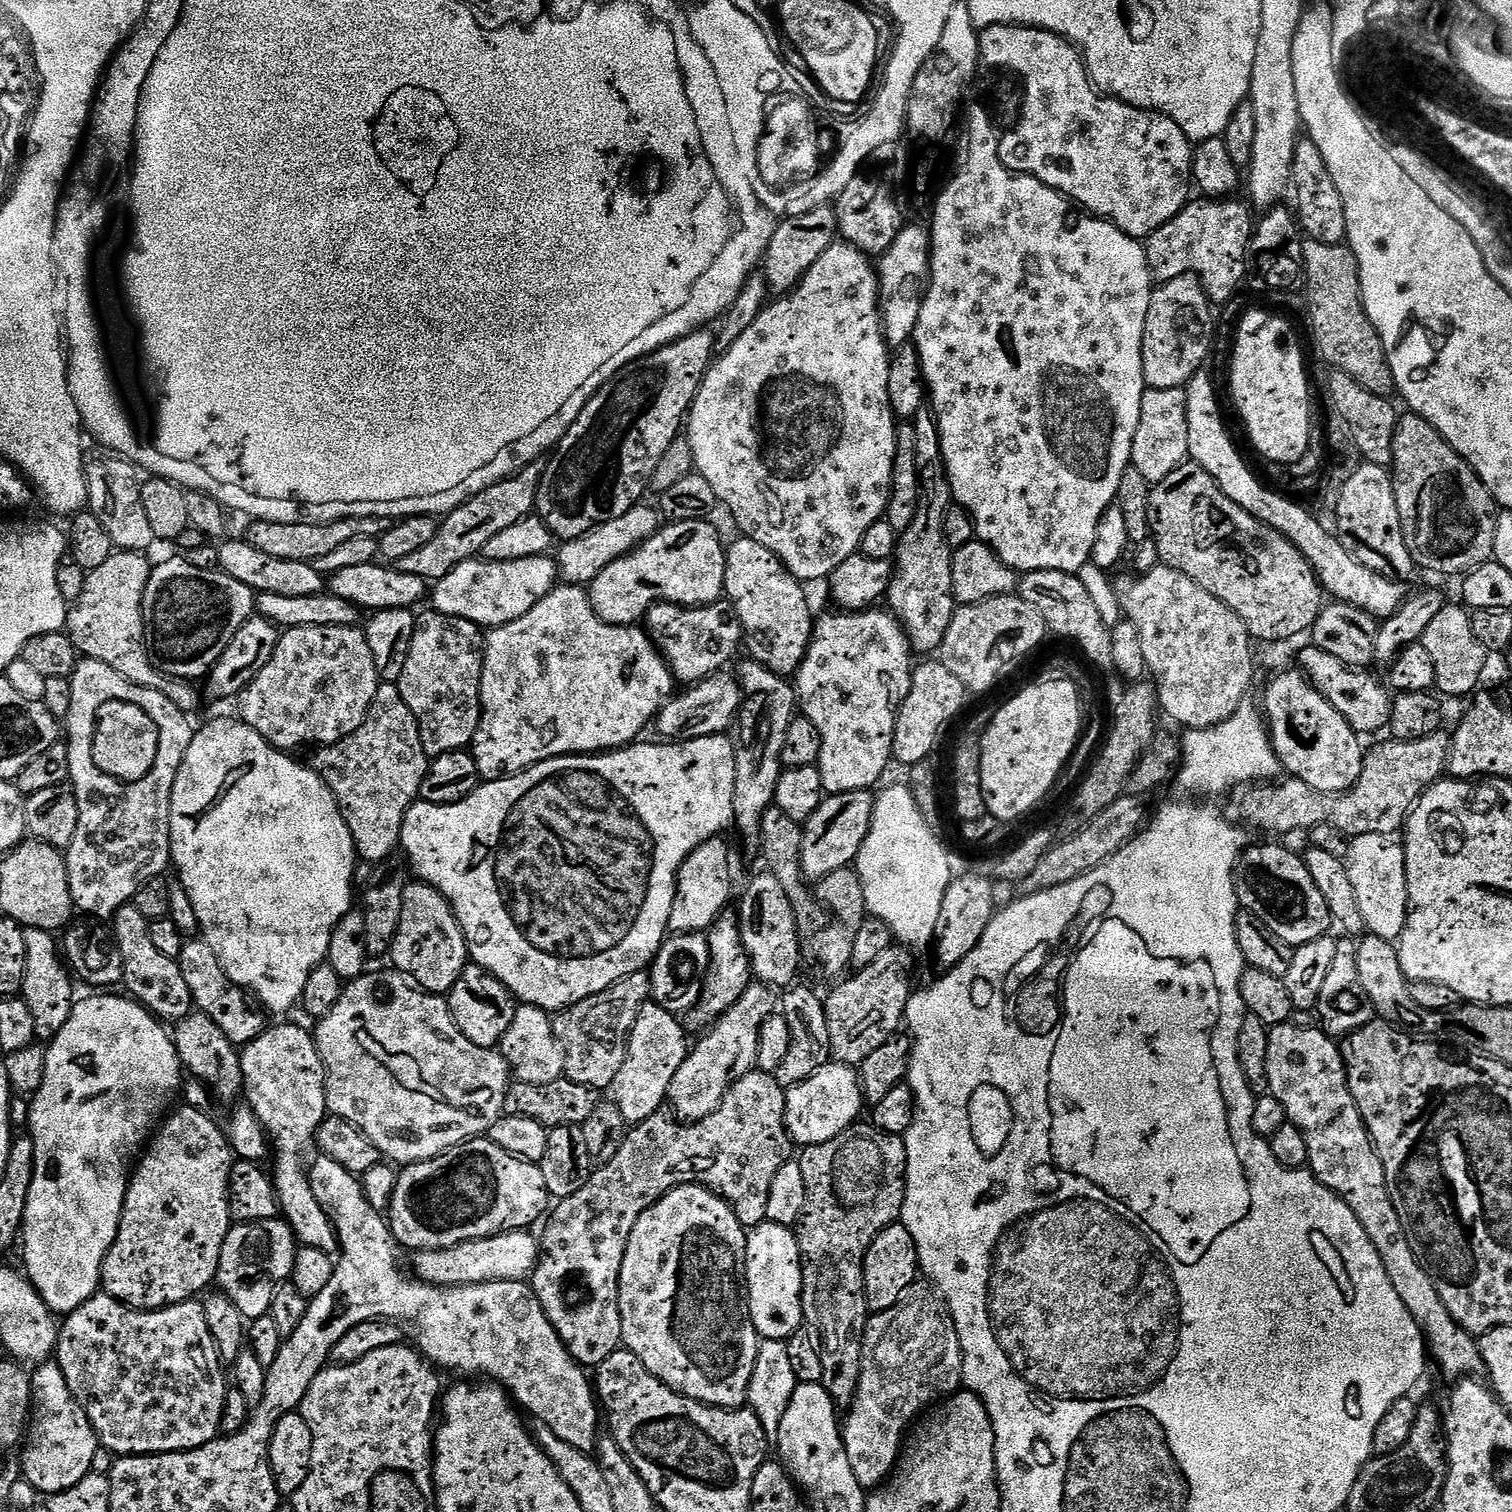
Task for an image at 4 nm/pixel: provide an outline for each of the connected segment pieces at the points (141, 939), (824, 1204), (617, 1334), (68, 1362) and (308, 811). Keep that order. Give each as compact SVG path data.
M133 903L120 907L113 916L110 928L124 960L123 987L157 1019L175 1024L193 1011L190 986L182 975L179 961L166 957L154 946L154 942L150 941L150 924L151 921L148 921Z
M860 1122L830 1142L807 1145L801 1152L804 1153L799 1153L798 1159L802 1166L802 1178L806 1178L806 1206L800 1216L798 1239L804 1319L824 1336L824 1389L832 1395L837 1405L848 1406L856 1399L860 1385L864 1328L870 1315L868 1296L864 1292L864 1255L880 1231L900 1220L900 1211L904 1209L906 1146L903 1135L881 1132L871 1123Z
M753 1070L733 1084L724 1101L701 1120L677 1122L672 1118L667 1120L664 1114L646 1118L625 1135L618 1154L614 1154L610 1162L599 1165L577 1193L561 1199L551 1209L552 1221L544 1228L544 1240L542 1236L539 1241L540 1258L530 1283L538 1302L542 1302L542 1310L546 1310L546 1318L550 1318L560 1341L577 1364L598 1366L606 1362L610 1354L621 1351L624 1335L620 1317L620 1271L626 1242L630 1242L634 1222L667 1192L683 1184L701 1184L730 1205L744 1229L754 1229L768 1220L766 1201L770 1198L774 1174L794 1156L792 1138L784 1124L785 1095L775 1075Z
M107 1294L92 1296L82 1306L78 1306L78 1310L67 1313L63 1317L56 1337L54 1360L66 1374L66 1382L70 1386L74 1398L87 1414L92 1429L96 1431L97 1441L117 1457L154 1456L161 1452L189 1452L195 1448L206 1446L211 1440L217 1439L221 1435L222 1410L226 1402L230 1380L227 1375L224 1377L225 1365L221 1361L214 1338L210 1334L210 1326L206 1326L204 1305L199 1299L183 1300L182 1303L170 1304L167 1308L137 1310L129 1308L127 1304L121 1304L120 1301Z
M233 718L233 720L212 720L204 729L197 731L193 735L190 742L190 750L186 750L186 758L182 758L182 766L178 770L176 775L176 781L174 782L174 790L172 791L172 813L170 814L170 842L172 843L172 858L171 863L174 865L174 872L178 875L178 883L186 890L186 894L190 898L190 903L194 906L194 914L198 914L198 922L200 923L200 932L202 933L202 939L210 946L210 950L214 950L214 954L218 958L218 962L222 966L224 973L234 981L240 988L247 988L269 1013L275 1014L275 1012L288 1012L292 1007L301 1003L304 991L306 990L306 982L310 982L310 974L320 964L325 963L328 959L328 951L330 950L330 938L334 934L334 930L338 926L338 922L343 918L347 912L353 911L354 904L352 904L352 884L354 885L354 877L356 869L358 867L358 857L356 854L356 847L352 841L352 835L350 830L346 826L346 822L342 818L340 813L340 807L338 802L334 798L334 794L326 786L326 782L314 771L307 763L295 764L291 760L287 751L275 748L268 742L266 738L262 738L262 734L258 734L258 730L254 730L250 725L245 724L243 720L239 718Z

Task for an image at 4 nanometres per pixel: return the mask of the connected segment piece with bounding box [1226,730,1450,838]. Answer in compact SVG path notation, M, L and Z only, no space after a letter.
M1441 730L1417 740L1387 739L1365 751L1362 772L1352 788L1345 792L1314 790L1314 786L1306 786L1306 782L1295 778L1237 786L1231 789L1232 801L1226 809L1227 815L1233 821L1243 822L1249 829L1261 828L1264 832L1296 832L1299 828L1311 830L1325 824L1342 830L1349 838L1362 834L1391 836L1399 833L1421 794L1445 775L1450 736Z

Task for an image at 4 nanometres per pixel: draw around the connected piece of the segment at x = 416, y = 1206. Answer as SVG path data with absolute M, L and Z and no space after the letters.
M477 1138L459 1148L451 1148L433 1160L423 1160L399 1169L390 1205L390 1227L397 1245L405 1249L449 1248L467 1240L531 1229L531 1224L544 1211L545 1215L549 1208L550 1195L539 1164L519 1160L494 1146L492 1140Z

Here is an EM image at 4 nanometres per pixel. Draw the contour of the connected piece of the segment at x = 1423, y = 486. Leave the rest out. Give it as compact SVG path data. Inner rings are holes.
M1415 414L1407 415L1401 415L1396 421L1390 465L1394 498L1398 502L1398 514L1406 546L1417 569L1441 572L1444 576L1452 576L1455 572L1467 574L1479 564L1489 563L1494 546L1498 505L1475 470L1442 439L1438 430L1430 426L1430 422Z

